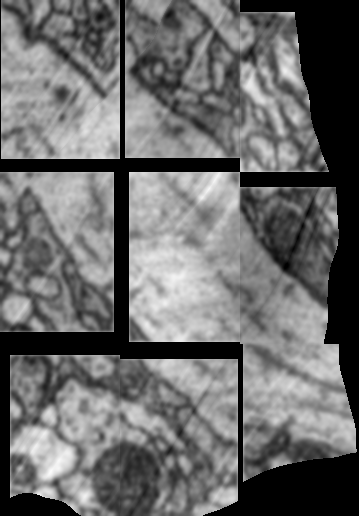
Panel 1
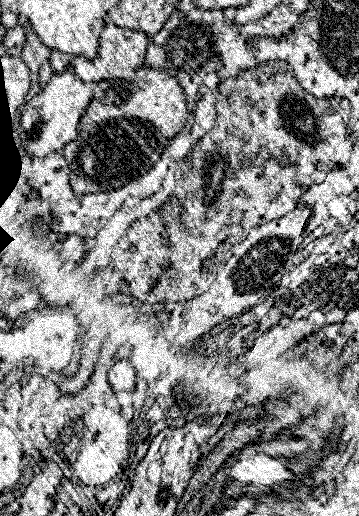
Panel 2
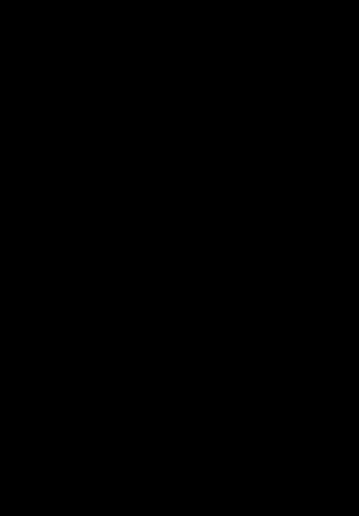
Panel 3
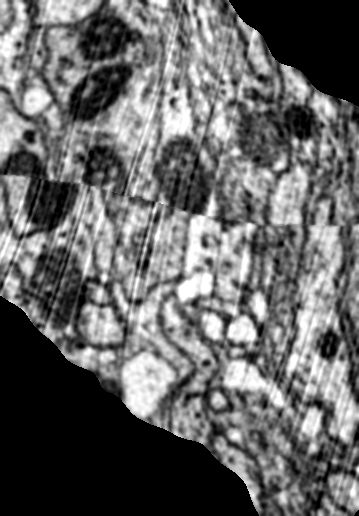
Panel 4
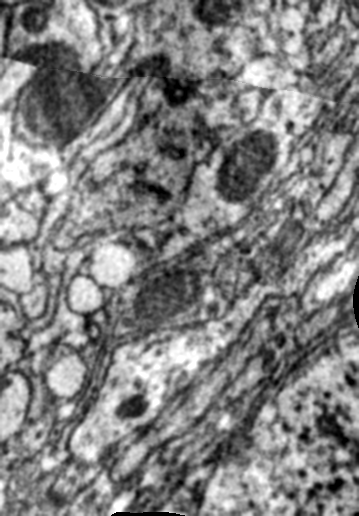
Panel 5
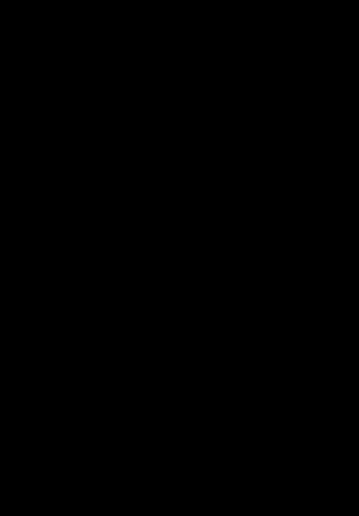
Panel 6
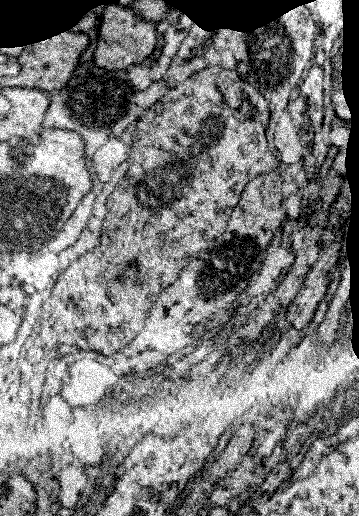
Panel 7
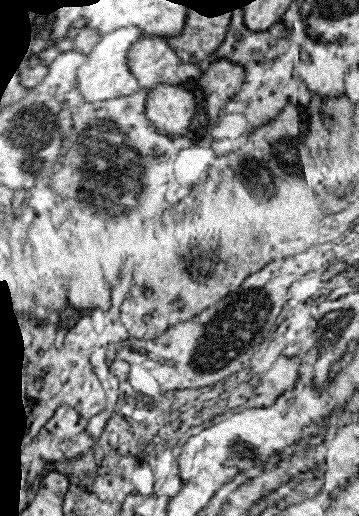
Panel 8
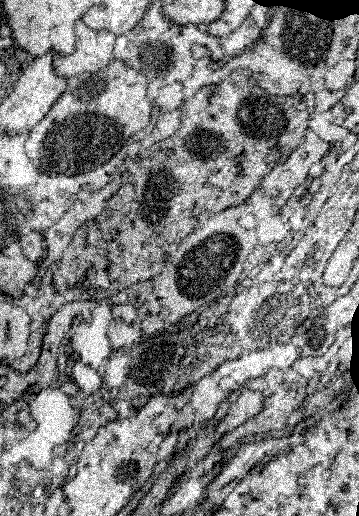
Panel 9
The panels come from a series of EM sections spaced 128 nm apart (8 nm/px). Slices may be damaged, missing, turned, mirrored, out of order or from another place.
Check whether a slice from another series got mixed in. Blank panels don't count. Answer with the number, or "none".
1

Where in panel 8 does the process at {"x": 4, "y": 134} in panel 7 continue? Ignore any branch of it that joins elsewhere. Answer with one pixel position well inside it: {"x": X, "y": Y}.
{"x": 153, "y": 62}

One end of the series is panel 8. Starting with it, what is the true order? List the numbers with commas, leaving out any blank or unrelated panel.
8, 4, 9, 2, 5, 7

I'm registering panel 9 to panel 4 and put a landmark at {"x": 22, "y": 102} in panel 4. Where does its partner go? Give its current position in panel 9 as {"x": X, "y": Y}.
{"x": 165, "y": 91}

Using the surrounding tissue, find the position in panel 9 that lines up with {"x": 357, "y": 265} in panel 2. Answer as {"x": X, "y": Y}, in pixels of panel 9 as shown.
{"x": 303, "y": 299}

